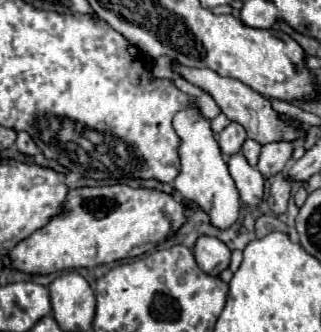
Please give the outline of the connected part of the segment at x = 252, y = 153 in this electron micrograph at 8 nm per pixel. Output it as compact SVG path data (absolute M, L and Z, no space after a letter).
M247 139L247 141L243 143L243 147L241 147L241 153L243 153L243 157L247 159L247 163L249 163L251 167L257 165L259 151L261 151L261 145L259 145L257 141L253 141L253 139Z

